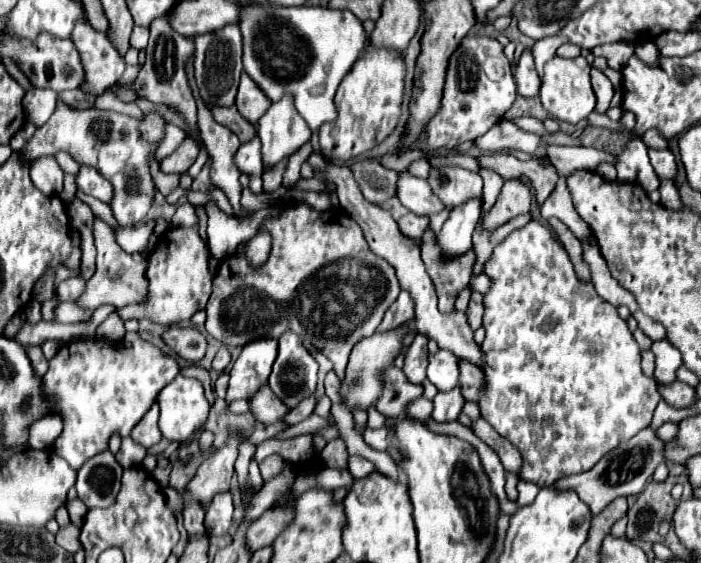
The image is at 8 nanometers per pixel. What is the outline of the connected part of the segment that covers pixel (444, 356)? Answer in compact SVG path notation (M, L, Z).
M439 349L435 355L429 355L427 379L439 391L453 389L459 379L459 359L451 355L451 351L443 351L443 349Z

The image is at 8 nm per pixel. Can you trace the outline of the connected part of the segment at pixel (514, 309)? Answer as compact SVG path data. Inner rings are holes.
M531 221L525 227L513 231L501 245L495 247L491 259L485 263L483 273L487 273L493 279L493 287L489 293L485 293L485 315L483 315L483 327L487 331L485 341L483 341L483 351L485 351L485 377L487 377L487 391L479 399L481 415L483 419L503 437L507 437L523 455L523 469L521 477L525 481L533 481L539 487L549 487L555 479L563 475L573 475L573 473L583 473L589 471L607 451L615 449L619 443L625 443L631 439L635 433L641 429L649 427L653 411L661 399L657 381L653 377L645 377L641 371L641 349L633 337L633 333L627 327L627 321L619 317L617 307L611 307L611 303L603 303L599 295L595 295L595 287L591 287L591 281L581 281L575 273L575 267L563 249L561 241L555 239L555 233L551 231L549 225L543 225L541 221Z

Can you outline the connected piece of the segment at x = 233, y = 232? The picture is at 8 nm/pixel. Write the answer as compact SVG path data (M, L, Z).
M215 201L207 203L207 239L209 239L209 247L211 247L211 255L221 261L227 255L235 253L237 245L241 241L247 241L251 235L257 233L259 223L263 217L271 217L273 209L259 209L257 217L253 215L253 219L245 219L245 221L237 221L231 215L225 215Z

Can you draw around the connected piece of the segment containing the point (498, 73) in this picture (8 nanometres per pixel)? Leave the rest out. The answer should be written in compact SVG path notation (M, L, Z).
M469 33L449 59L441 111L427 125L429 149L451 149L485 135L513 105L515 91L513 69L503 53L503 45L497 39Z

